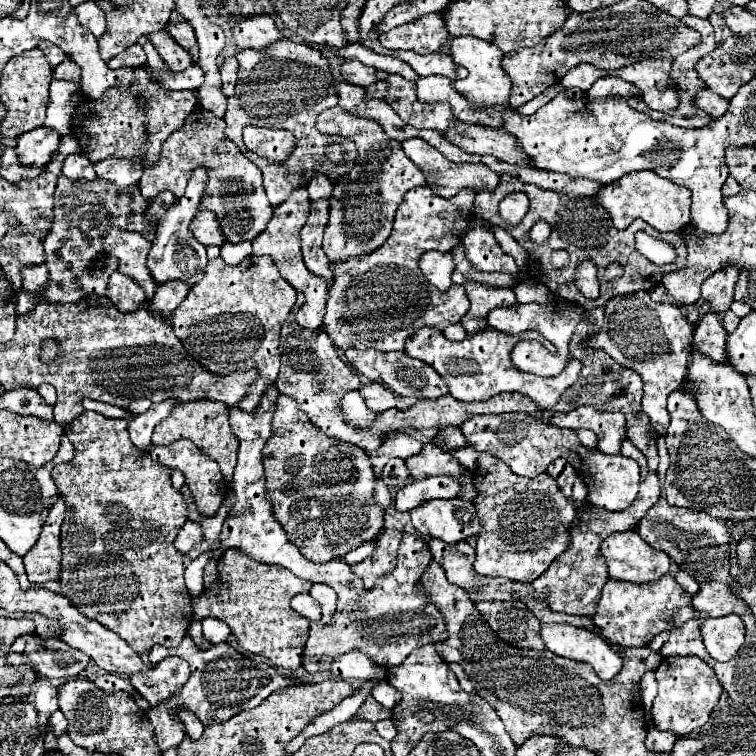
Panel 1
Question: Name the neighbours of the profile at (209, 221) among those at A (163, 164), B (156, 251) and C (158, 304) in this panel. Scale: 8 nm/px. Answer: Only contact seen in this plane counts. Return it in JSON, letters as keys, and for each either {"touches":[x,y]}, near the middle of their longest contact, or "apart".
{"A":{"touches":[218,220]},"B":{"touches":[192,231]},"C":"apart"}

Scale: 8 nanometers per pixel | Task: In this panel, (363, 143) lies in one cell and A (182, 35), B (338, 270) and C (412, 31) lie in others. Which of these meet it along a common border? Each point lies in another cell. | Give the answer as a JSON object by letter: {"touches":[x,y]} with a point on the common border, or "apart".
{"A":"apart","B":{"touches":[390,231]},"C":"apart"}

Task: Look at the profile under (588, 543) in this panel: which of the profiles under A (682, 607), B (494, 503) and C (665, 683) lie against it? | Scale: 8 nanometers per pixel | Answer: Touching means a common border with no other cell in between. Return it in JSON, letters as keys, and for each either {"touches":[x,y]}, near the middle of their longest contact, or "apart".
{"A":{"touches":[599,597]},"B":{"touches":[561,552]},"C":"apart"}

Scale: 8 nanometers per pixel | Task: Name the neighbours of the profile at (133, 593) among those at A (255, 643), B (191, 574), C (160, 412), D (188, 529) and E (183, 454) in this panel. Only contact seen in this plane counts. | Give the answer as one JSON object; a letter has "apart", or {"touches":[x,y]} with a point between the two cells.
{"A":{"touches":[191,608]},"B":{"touches":[184,581]},"C":{"touches":[132,441]},"D":{"touches":[174,540]},"E":{"touches":[157,462]}}

